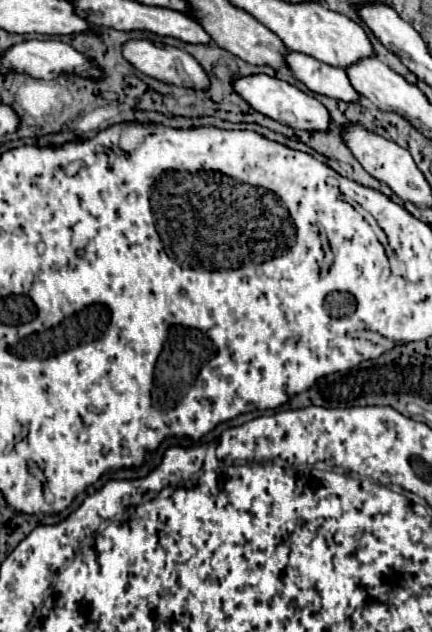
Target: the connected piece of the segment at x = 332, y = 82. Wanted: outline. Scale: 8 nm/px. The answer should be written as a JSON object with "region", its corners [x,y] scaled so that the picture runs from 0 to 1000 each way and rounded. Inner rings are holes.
{"region":[[[662,82],[657,89],[662,104],[676,111],[685,127],[704,130],[722,146],[750,149],[764,155],[782,155],[796,161],[829,161],[833,152],[810,136],[801,114],[792,108],[750,101],[713,85],[694,82]]]}

